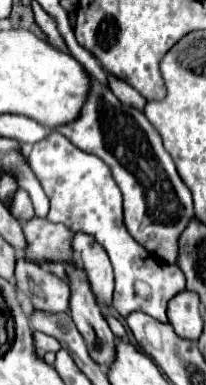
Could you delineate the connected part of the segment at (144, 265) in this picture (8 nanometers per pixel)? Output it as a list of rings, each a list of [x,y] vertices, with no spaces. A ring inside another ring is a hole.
[[[52,131],[32,147],[28,163],[50,199],[46,219],[52,223],[62,223],[72,231],[86,231],[106,249],[114,267],[112,307],[124,319],[134,311],[142,311],[160,323],[168,323],[166,305],[174,295],[184,291],[184,275],[176,265],[154,259],[146,247],[140,247],[140,243],[132,239],[122,219],[122,193],[114,183],[108,165],[104,165],[104,161],[96,155],[72,145],[58,131]]]

